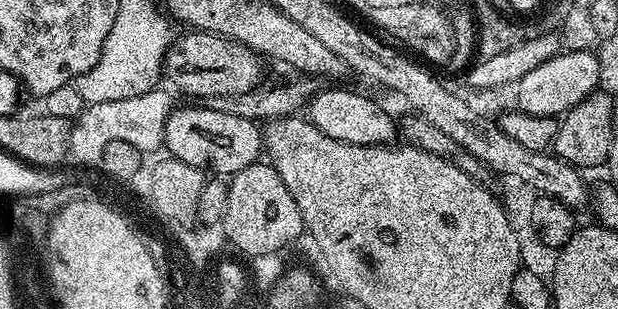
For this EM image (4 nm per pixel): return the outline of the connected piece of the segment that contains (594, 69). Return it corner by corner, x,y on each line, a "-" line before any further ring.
571,48
569,51
560,51
554,57
549,57
540,67
528,71
516,83
518,89
517,108
524,113
558,117
575,109
585,97
592,92
591,83
597,82
600,67
597,56
586,49

